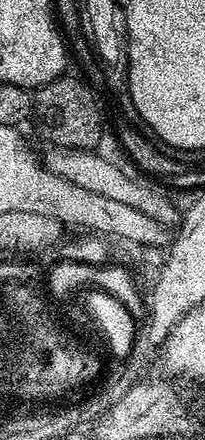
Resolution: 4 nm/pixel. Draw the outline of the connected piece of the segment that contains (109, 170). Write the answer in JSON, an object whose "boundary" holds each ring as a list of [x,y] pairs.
{"boundary":[[[54,146],[46,149],[45,163],[53,174],[73,182],[75,186],[82,186],[84,190],[89,190],[89,194],[102,194],[104,198],[110,198],[121,202],[125,206],[133,206],[133,210],[146,210],[150,217],[161,221],[164,225],[176,221],[175,208],[158,192],[155,188],[150,188],[147,184],[142,184],[139,180],[134,180],[123,168],[118,168],[111,160],[106,160],[103,156],[98,156],[98,151],[85,148],[57,148]]]}

